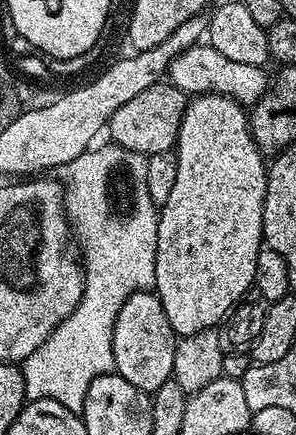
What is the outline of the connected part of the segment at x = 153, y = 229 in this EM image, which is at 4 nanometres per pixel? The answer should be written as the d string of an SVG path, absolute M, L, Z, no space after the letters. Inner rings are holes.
M97 144L84 150L63 168L65 216L75 231L75 238L81 241L85 291L73 314L62 320L21 366L26 399L59 400L63 408L78 412L83 408L83 400L87 400L91 380L114 369L113 325L119 308L123 308L127 296L140 290L152 291L155 287L159 207L147 192L146 155L124 150L116 144L108 145ZM121 169L125 169L133 185L129 214L116 214L109 203L109 177Z

